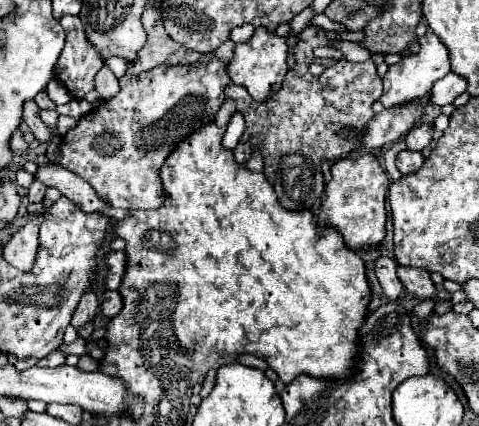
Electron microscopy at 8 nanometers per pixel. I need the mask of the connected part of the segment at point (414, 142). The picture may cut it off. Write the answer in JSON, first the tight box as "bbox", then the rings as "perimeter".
{"bbox":[404,124,434,150],"perimeter":[[[422,124],[422,126],[412,128],[406,134],[406,138],[404,138],[404,142],[408,144],[408,150],[422,150],[422,148],[426,148],[430,144],[430,140],[432,140],[432,132],[434,132],[434,126],[430,126],[430,124]]]}

